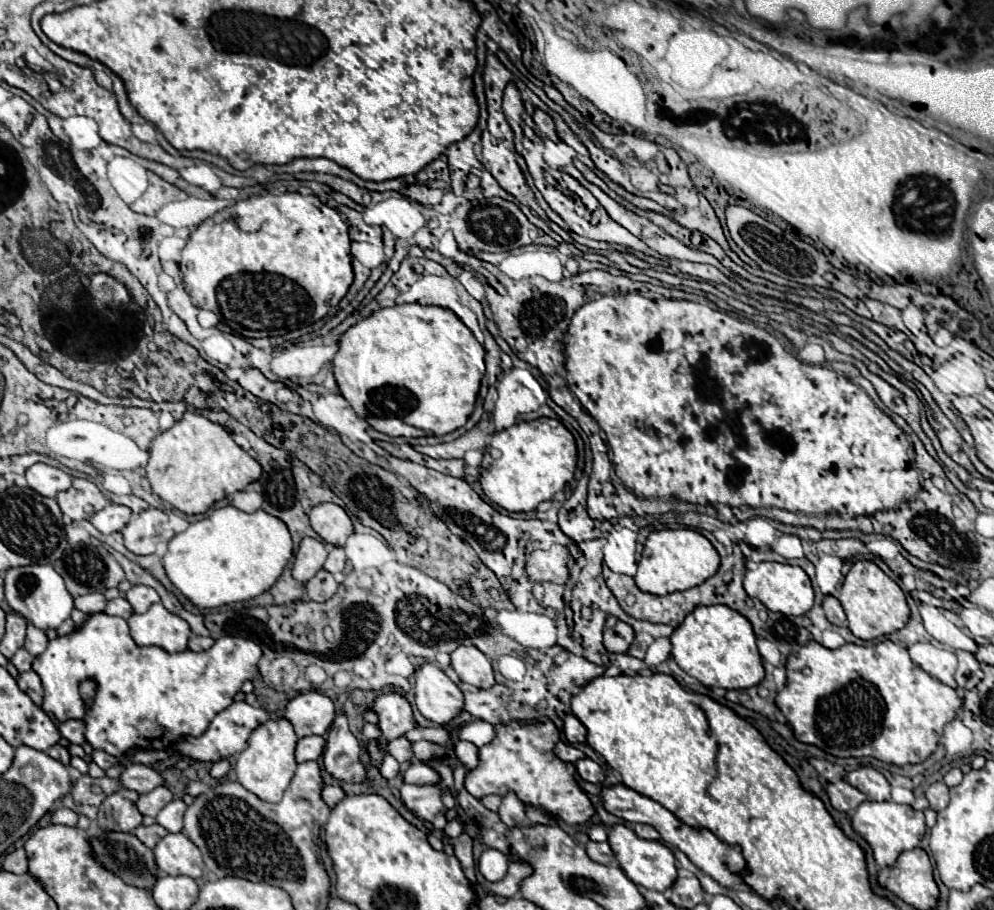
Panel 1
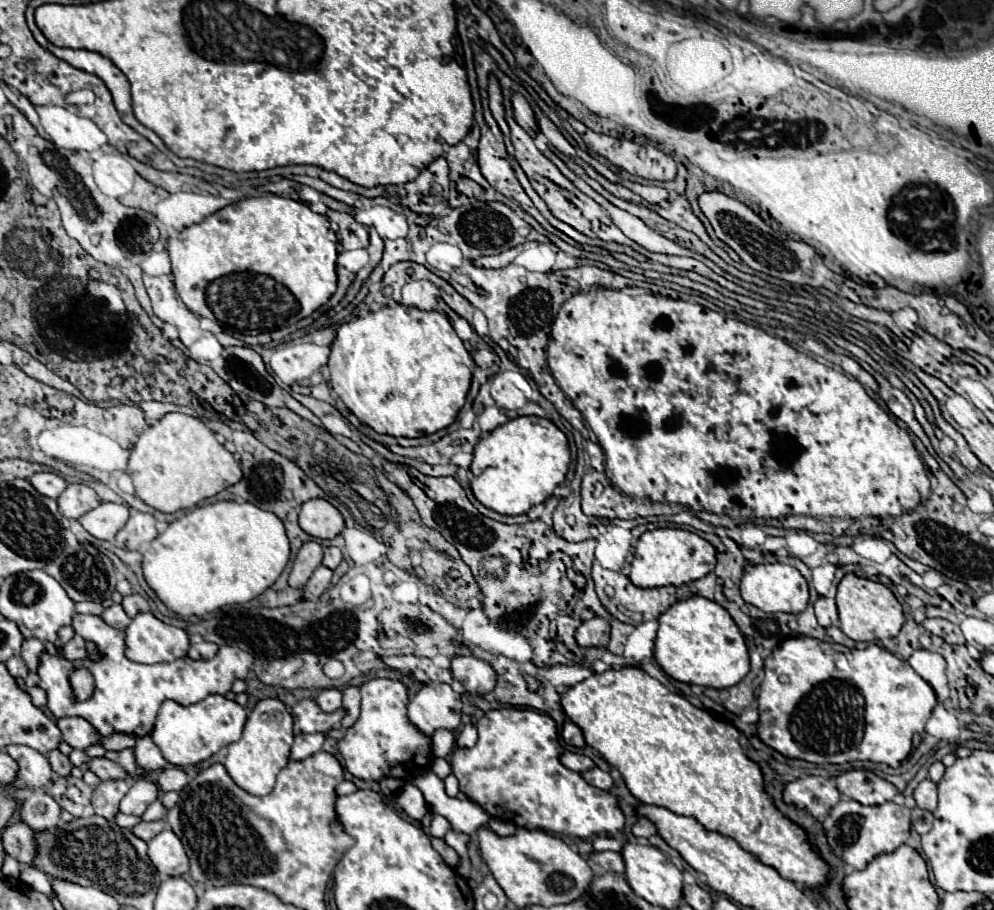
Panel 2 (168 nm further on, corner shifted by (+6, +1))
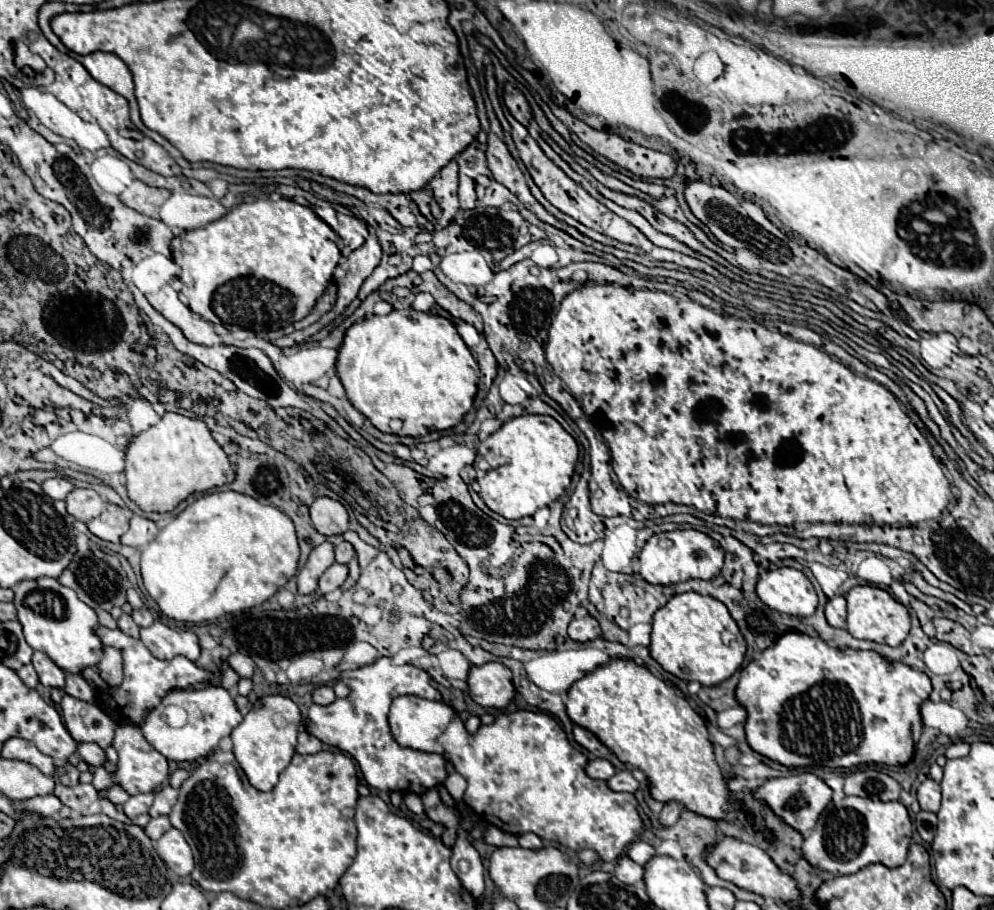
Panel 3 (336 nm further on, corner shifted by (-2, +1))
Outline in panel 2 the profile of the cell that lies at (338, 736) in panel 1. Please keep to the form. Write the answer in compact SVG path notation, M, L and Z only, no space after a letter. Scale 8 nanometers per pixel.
M327 688L327 690L319 690L317 694L317 706L323 712L335 712L341 706L341 692L335 688Z

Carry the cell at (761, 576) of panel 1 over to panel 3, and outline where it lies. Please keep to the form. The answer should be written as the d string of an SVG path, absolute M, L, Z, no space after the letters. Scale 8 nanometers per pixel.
M777 568L765 572L755 592L771 610L791 616L811 616L817 608L817 592L809 578L795 568Z

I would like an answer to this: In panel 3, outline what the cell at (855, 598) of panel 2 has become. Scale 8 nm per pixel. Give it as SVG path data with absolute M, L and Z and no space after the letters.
M863 584L851 588L845 598L847 598L847 630L851 636L889 646L899 646L907 638L911 628L911 616L907 608L901 602L897 602L887 590Z

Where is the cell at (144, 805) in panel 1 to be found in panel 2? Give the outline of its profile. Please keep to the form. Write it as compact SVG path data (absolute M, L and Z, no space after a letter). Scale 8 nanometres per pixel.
M137 778L133 782L133 786L129 788L129 792L123 796L121 804L119 804L119 812L123 814L133 814L133 816L141 816L149 804L153 804L157 800L157 786L145 778Z

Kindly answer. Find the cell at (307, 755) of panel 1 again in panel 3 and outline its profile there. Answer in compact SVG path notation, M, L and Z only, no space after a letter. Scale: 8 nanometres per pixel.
M301 730L299 734L299 742L297 742L297 752L299 754L317 754L323 750L323 742L311 734L307 734L305 730Z

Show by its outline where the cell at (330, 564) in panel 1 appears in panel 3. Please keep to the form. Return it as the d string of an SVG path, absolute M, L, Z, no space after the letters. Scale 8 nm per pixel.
M341 542L339 546L335 546L335 562L347 564L353 556L355 556L355 550L353 550L353 546L349 542Z

